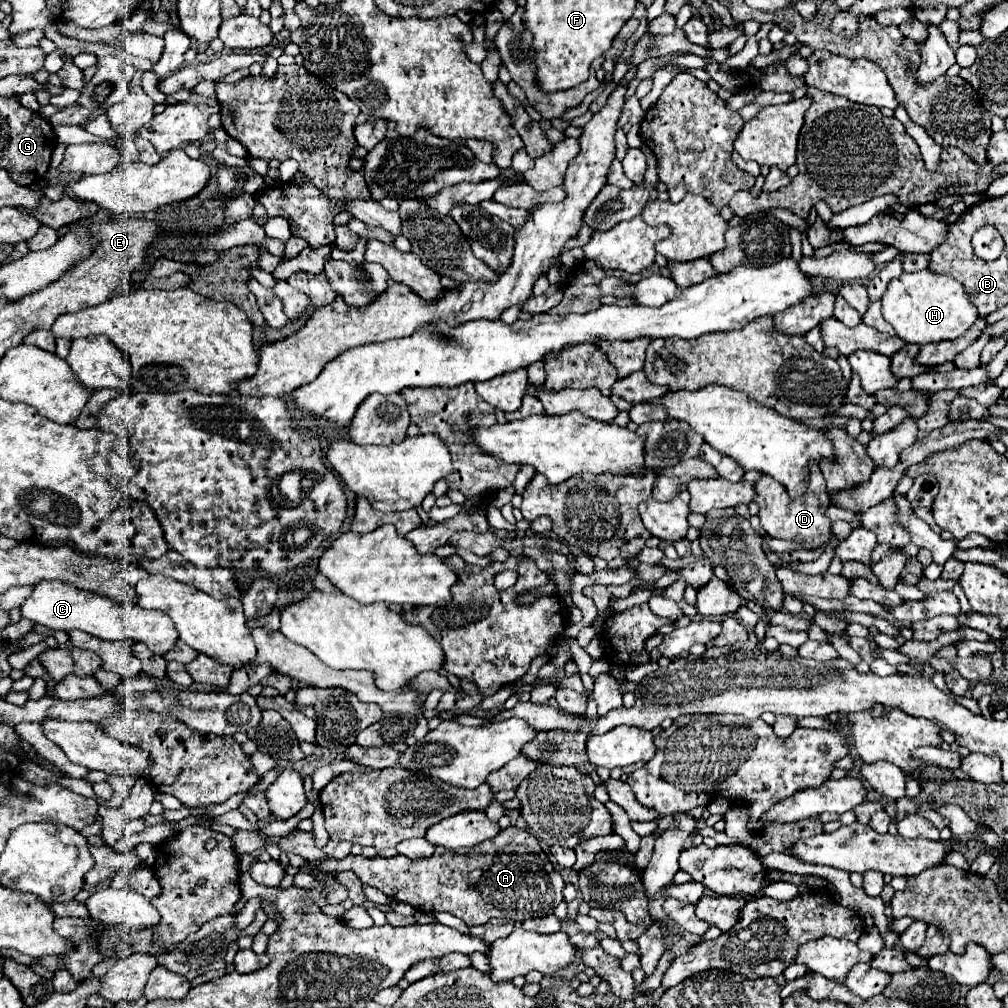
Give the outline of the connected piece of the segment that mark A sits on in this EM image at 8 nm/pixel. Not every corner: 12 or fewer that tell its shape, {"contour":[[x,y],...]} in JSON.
{"contour":[[517,826],[407,860],[309,862],[351,870],[419,912],[467,926],[543,918],[563,878]]}

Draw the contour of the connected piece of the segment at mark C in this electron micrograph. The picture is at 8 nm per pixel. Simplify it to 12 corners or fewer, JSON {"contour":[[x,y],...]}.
{"contour":[[41,580],[21,618],[101,640],[173,648],[163,612]]}

